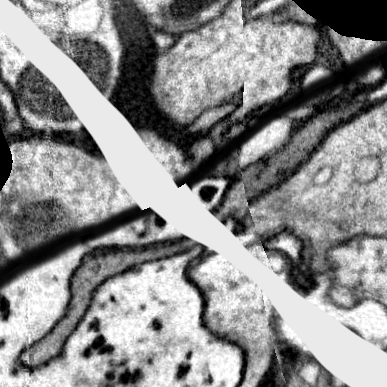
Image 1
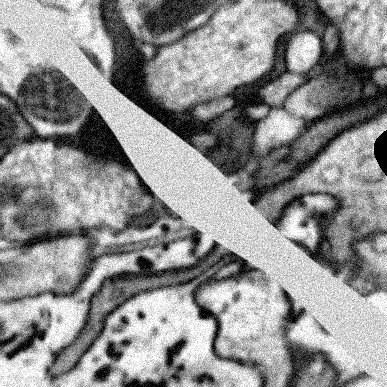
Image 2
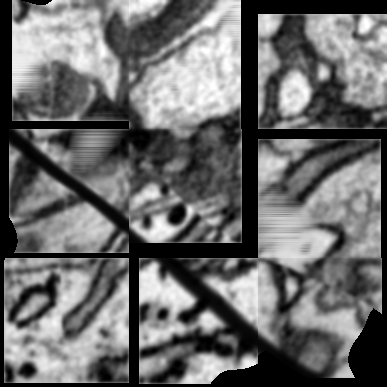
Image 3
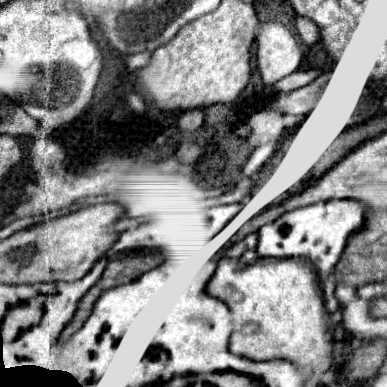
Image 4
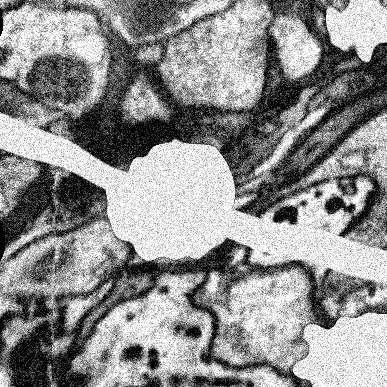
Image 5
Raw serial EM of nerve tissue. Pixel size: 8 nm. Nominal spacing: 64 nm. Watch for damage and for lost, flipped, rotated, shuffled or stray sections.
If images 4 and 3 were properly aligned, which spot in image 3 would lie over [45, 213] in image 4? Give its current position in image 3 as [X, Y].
[64, 195]

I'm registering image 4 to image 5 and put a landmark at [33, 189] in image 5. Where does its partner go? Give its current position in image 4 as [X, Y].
[23, 171]

